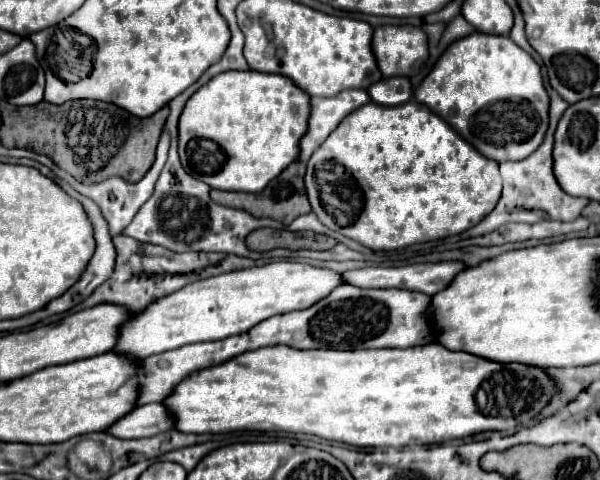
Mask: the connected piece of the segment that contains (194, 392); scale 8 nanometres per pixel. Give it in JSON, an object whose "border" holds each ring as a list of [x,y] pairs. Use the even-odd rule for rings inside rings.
{"border":[[[433,342],[429,346],[413,346],[413,350],[295,350],[289,346],[273,346],[273,348],[261,348],[253,350],[249,354],[241,354],[229,362],[223,362],[223,366],[213,366],[211,370],[201,370],[197,374],[191,374],[173,390],[173,394],[165,400],[165,406],[169,406],[171,414],[175,416],[177,430],[193,430],[193,434],[223,434],[223,432],[235,432],[235,430],[257,430],[257,432],[303,432],[303,434],[315,434],[325,440],[343,442],[351,446],[373,446],[373,448],[389,448],[389,446],[413,446],[413,444],[441,444],[447,440],[459,440],[481,432],[505,432],[515,434],[519,426],[525,426],[527,420],[533,420],[555,396],[559,394],[557,382],[551,374],[547,374],[539,366],[527,366],[527,364],[499,364],[493,360],[485,360],[467,352],[451,352],[443,348],[441,344]]]}

